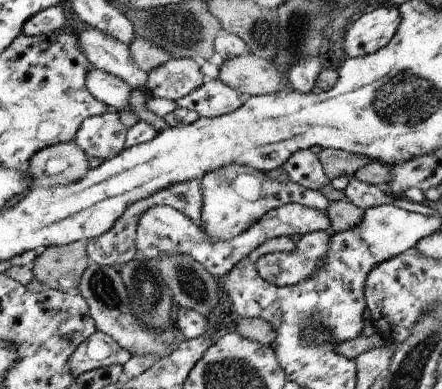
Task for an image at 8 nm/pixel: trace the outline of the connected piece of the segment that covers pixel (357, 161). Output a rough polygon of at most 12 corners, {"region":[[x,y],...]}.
{"region":[[340,149],[318,156],[331,181],[374,162]]}

